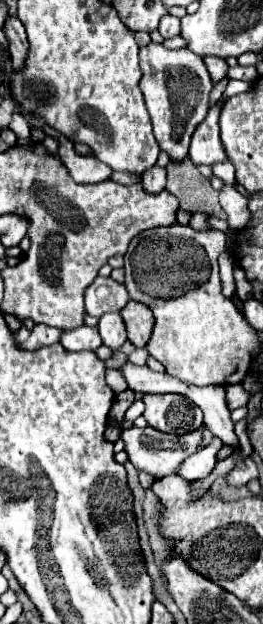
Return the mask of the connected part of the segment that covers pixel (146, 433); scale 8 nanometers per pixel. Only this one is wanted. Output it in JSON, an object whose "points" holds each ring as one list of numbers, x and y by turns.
{"points":[[132,426,132,428,120,432,120,440,124,440,124,444,126,444,124,450,136,468,150,472,154,478,164,478,168,474,174,474,174,470,180,466,180,462,198,450,198,444,202,440,200,434,202,434,202,428,192,434,176,436,176,434,164,434,150,426,146,426,146,428]]}

